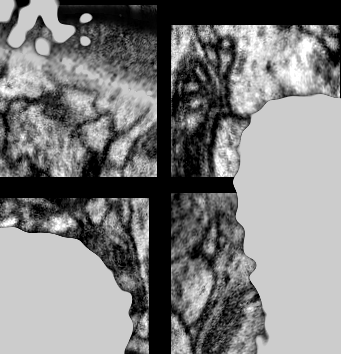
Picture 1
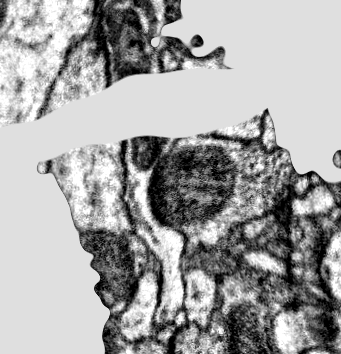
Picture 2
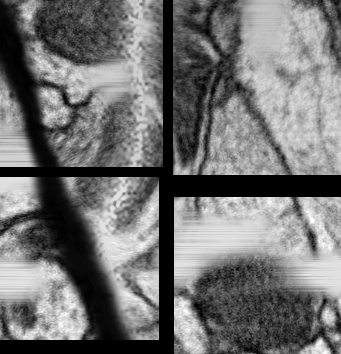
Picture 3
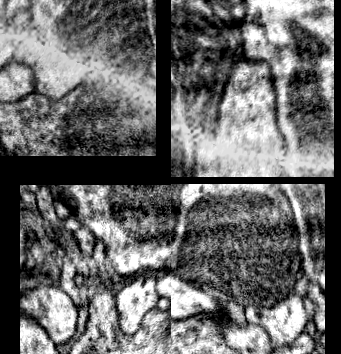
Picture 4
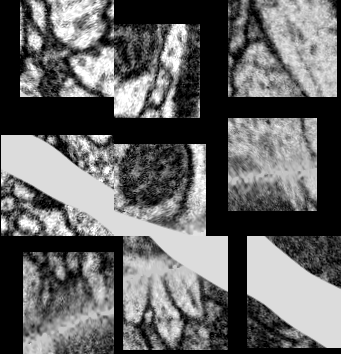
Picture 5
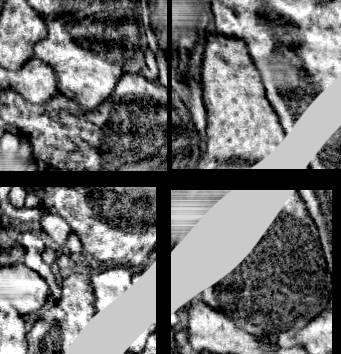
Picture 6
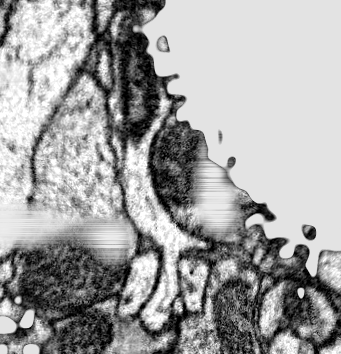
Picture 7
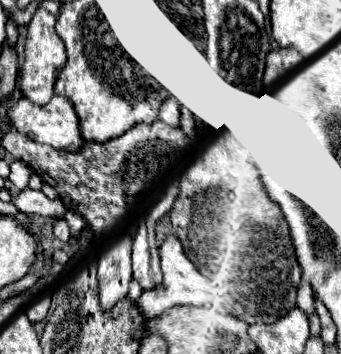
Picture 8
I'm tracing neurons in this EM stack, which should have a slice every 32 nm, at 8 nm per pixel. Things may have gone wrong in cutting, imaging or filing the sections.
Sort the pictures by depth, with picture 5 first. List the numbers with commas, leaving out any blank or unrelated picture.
5, 7, 3, 2, 8, 1, 4, 6

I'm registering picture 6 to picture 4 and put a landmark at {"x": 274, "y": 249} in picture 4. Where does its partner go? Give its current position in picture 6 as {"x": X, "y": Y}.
{"x": 305, "y": 270}

